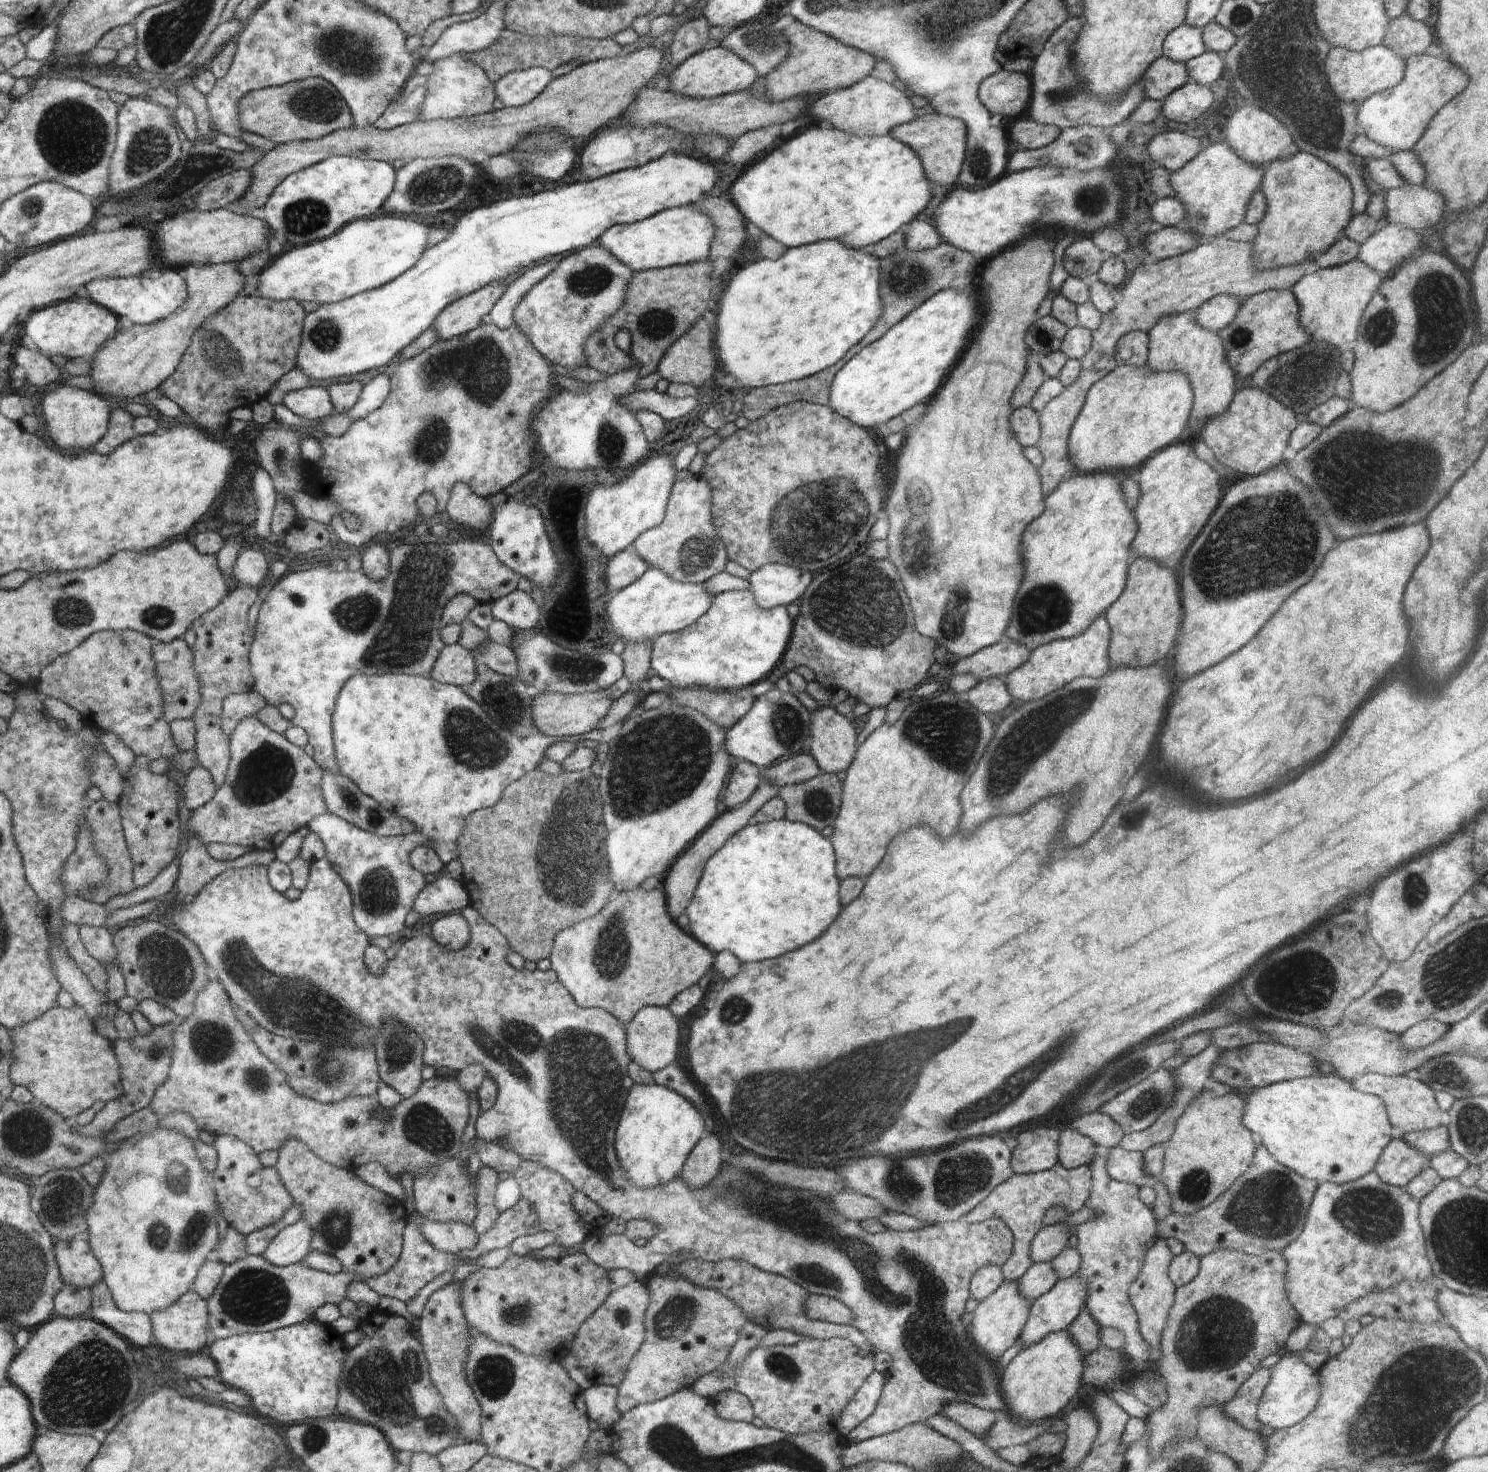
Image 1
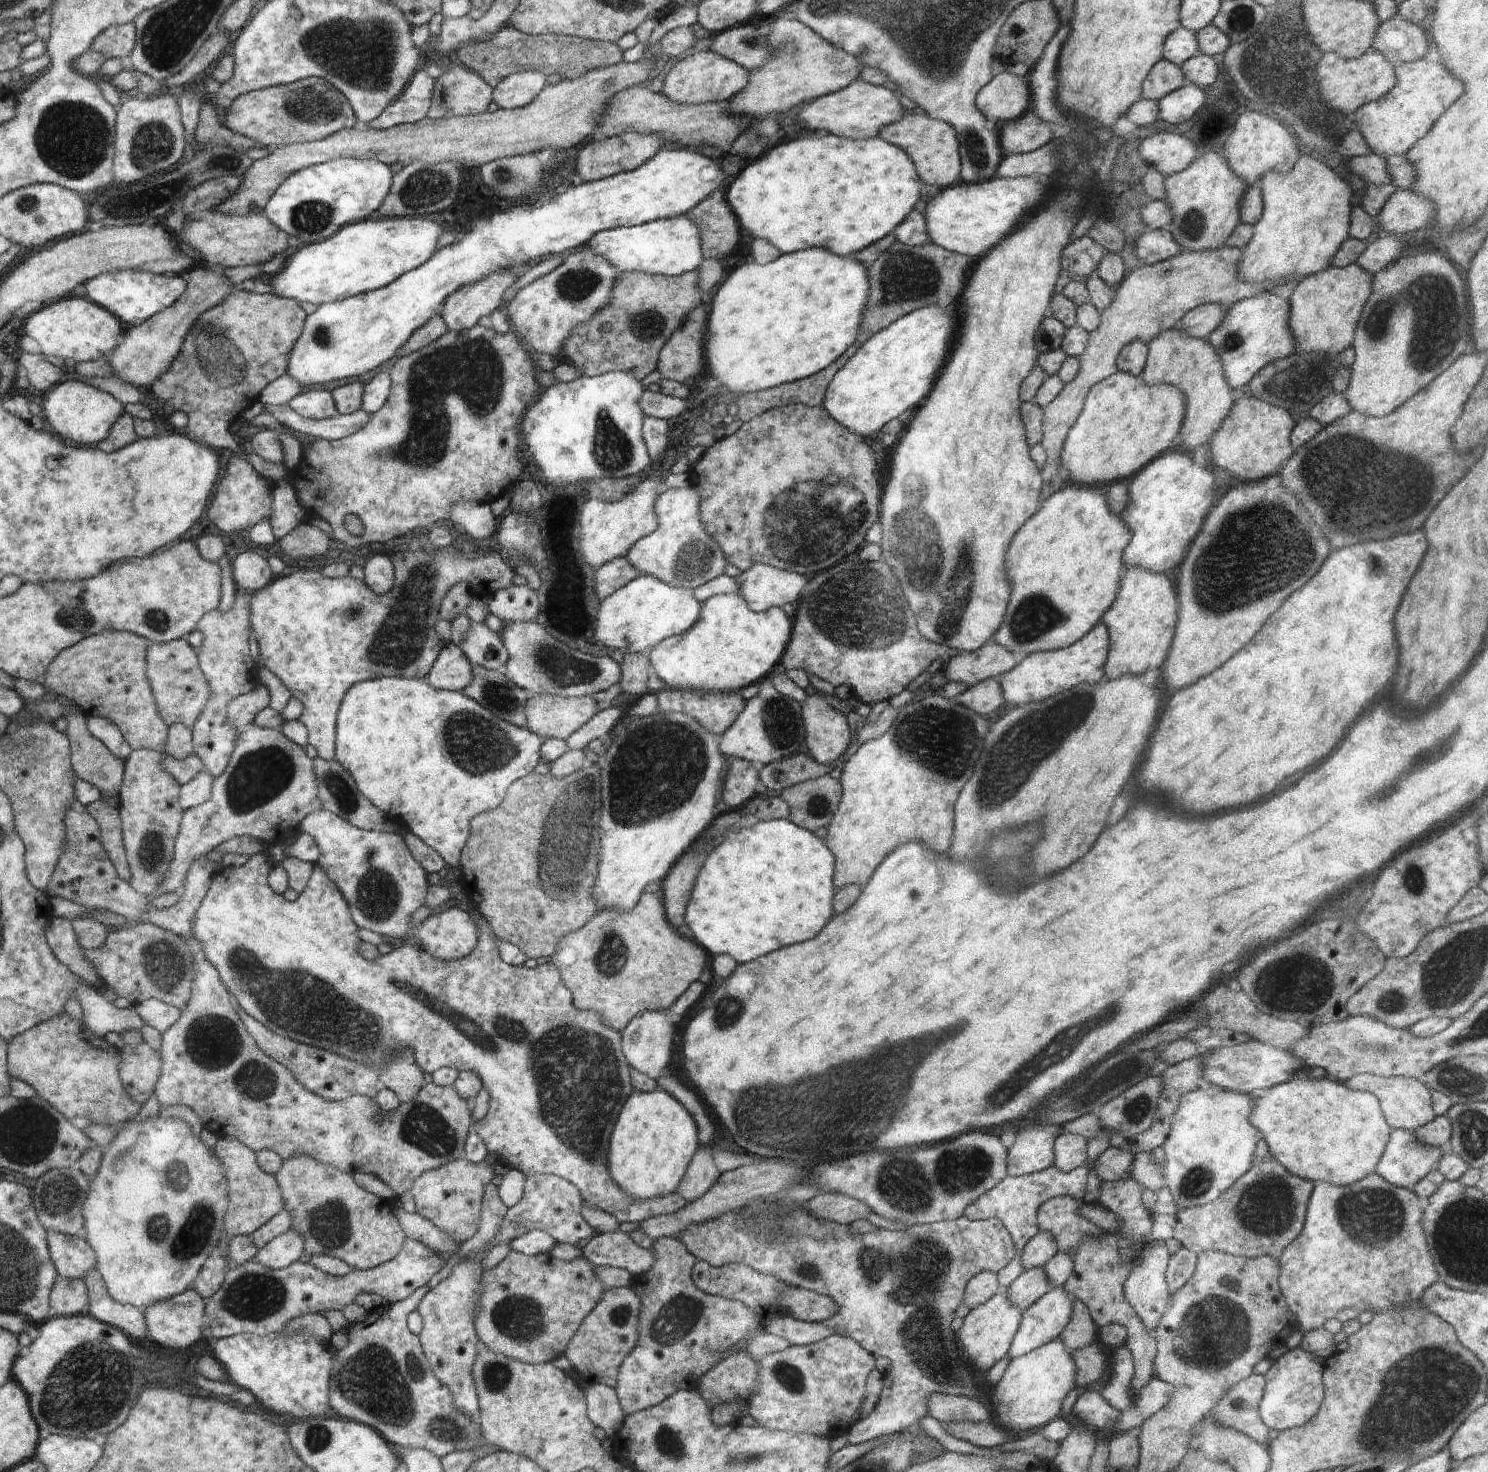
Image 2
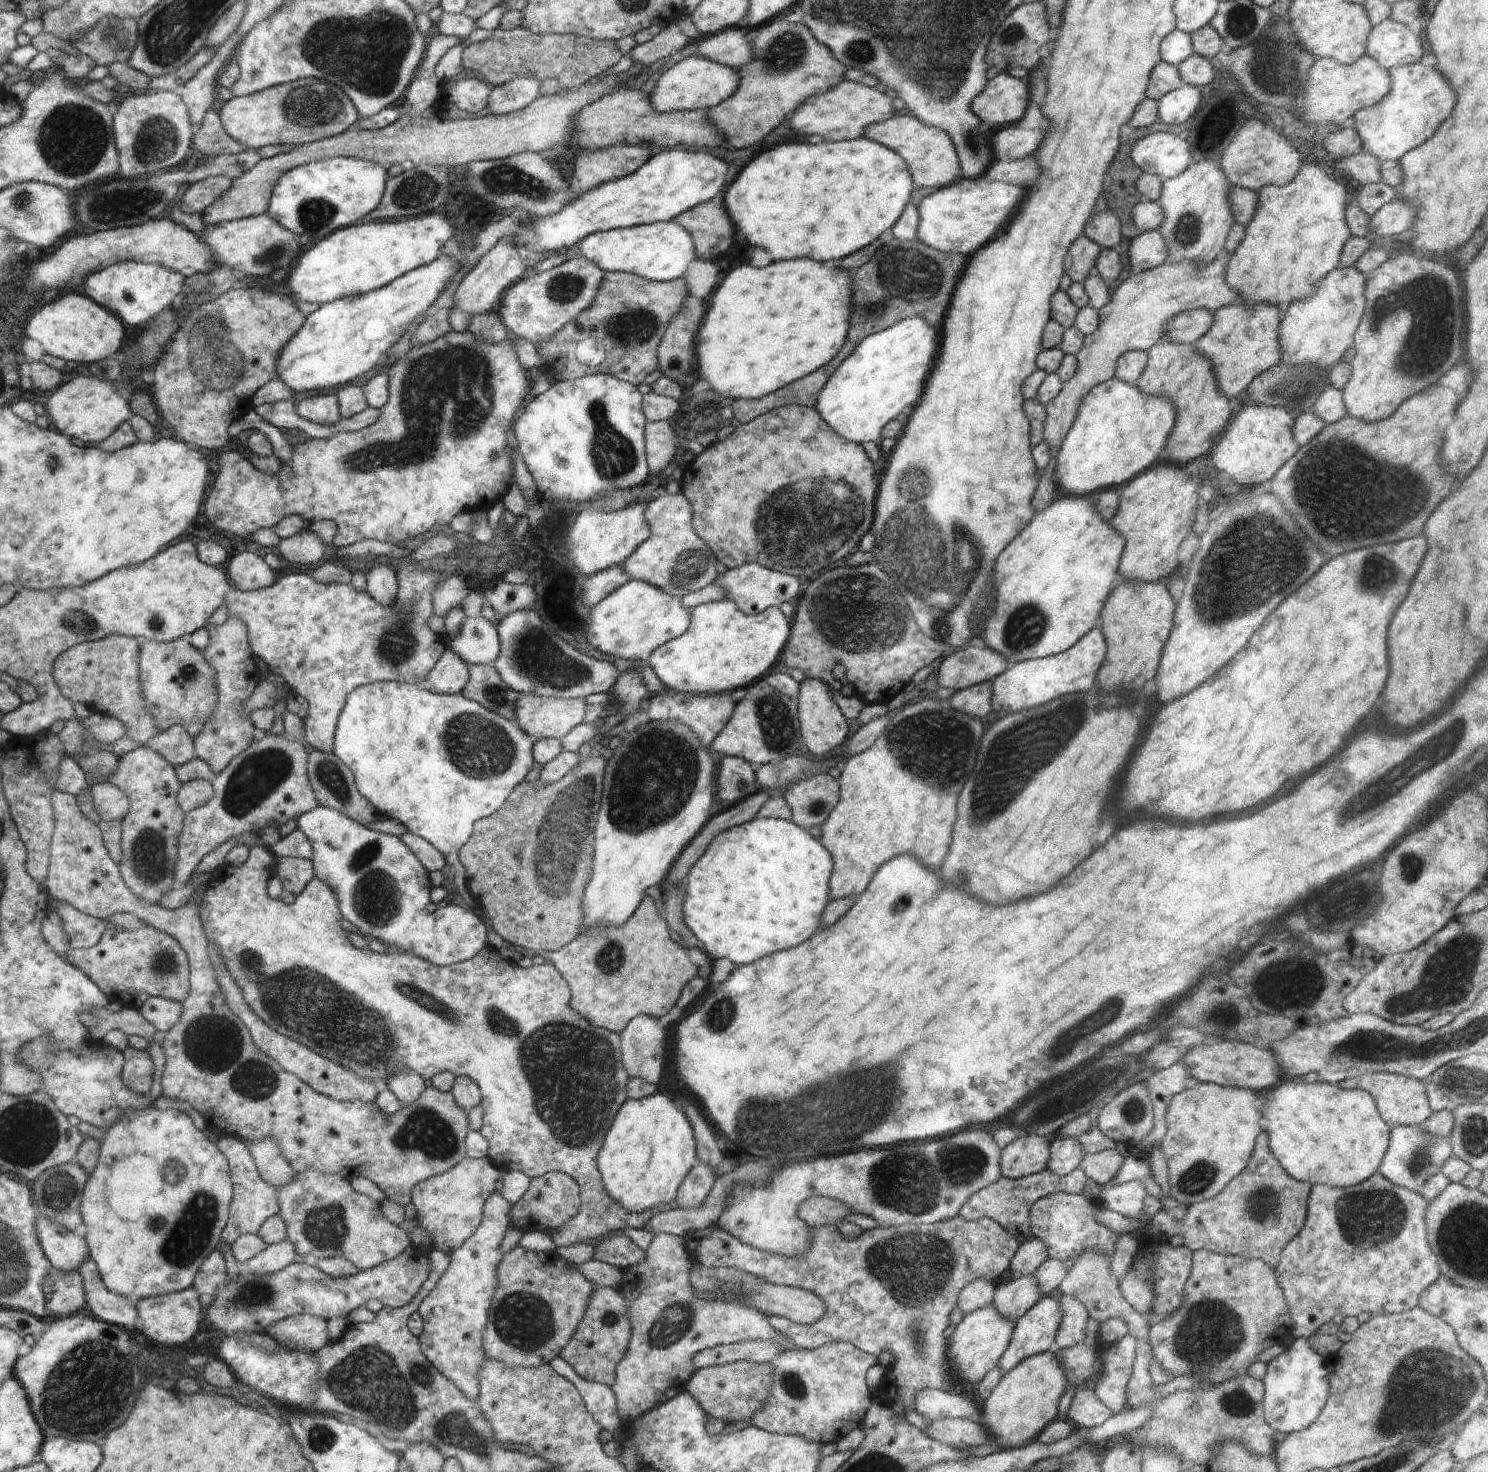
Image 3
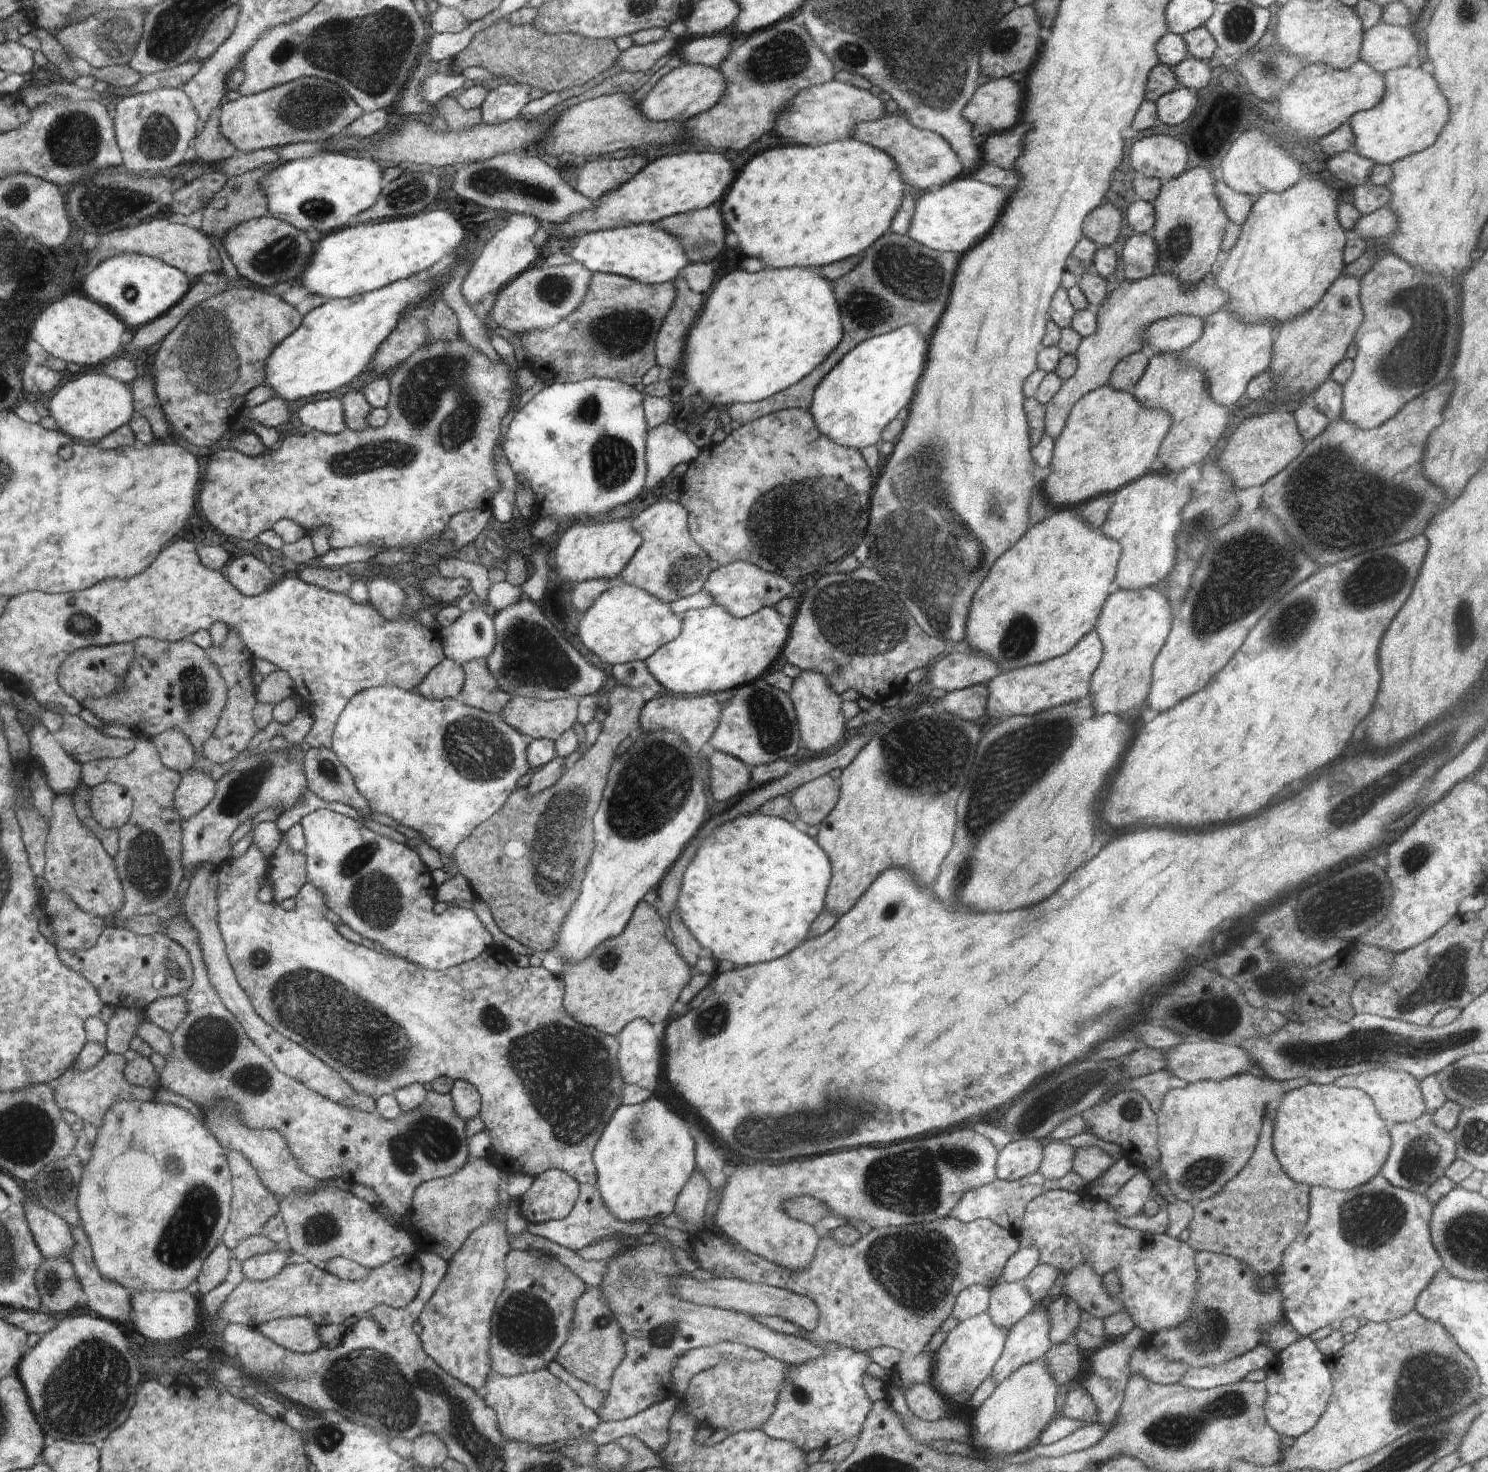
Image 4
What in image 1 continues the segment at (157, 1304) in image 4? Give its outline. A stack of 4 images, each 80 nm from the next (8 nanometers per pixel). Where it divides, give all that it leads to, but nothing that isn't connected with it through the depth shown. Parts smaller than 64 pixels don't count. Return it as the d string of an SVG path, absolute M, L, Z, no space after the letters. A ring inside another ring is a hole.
M195 1290L183 1294L168 1308L151 1314L154 1340L162 1350L198 1352L206 1342L209 1312Z

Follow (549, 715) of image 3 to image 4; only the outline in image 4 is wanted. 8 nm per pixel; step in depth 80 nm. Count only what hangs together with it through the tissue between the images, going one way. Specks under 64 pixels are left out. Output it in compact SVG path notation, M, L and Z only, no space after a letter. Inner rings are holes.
M513 695L501 717L520 734L531 739L556 740L577 720L574 698L544 701Z

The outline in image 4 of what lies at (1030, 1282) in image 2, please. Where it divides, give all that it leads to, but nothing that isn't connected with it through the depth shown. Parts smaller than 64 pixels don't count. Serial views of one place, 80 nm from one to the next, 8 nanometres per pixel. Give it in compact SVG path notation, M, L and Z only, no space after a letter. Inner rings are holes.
M1000 1281L989 1289L989 1314L994 1325L1009 1331L1021 1318L1036 1307L1022 1281Z

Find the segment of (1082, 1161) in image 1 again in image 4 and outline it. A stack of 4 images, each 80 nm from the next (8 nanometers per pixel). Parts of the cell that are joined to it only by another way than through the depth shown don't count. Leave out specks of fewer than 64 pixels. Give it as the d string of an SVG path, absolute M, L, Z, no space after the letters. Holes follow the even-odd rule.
M1047 1139L1043 1146L1043 1155L1037 1172L1044 1178L1059 1179L1071 1171L1075 1150L1071 1145L1062 1141Z

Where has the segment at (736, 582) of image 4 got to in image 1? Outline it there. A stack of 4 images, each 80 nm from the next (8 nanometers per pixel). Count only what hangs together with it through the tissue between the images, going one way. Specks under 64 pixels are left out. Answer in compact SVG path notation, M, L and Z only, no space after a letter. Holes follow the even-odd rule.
M780 563L766 564L750 573L748 589L764 609L787 606L800 601L811 584L810 574L812 572Z

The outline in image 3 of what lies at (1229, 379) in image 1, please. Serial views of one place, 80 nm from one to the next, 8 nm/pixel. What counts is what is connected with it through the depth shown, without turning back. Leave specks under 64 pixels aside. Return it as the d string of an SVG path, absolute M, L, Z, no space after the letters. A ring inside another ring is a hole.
M1160 339L1158 344L1151 346L1147 350L1147 358L1148 363L1137 380L1137 387L1144 394L1169 399L1174 403L1177 410L1176 424L1171 434L1168 435L1162 459L1178 466L1186 466L1196 460L1196 458L1202 458L1202 456L1210 453L1214 444L1217 444L1223 437L1225 430L1232 421L1230 400L1220 394L1215 383L1215 374L1209 358L1201 355L1194 344L1176 344L1166 339Z

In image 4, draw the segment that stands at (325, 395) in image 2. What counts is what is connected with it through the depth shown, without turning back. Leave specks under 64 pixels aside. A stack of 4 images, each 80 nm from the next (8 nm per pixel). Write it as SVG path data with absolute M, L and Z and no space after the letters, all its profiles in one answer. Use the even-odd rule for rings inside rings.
M326 398L304 404L297 415L307 428L335 435L347 428L342 399Z

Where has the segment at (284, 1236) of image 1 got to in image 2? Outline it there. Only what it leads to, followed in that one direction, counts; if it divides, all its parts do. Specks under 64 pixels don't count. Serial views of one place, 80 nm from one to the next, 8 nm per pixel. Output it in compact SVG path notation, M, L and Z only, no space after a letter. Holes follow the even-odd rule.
M290 1230L260 1247L253 1260L262 1266L280 1270L298 1261L302 1253L302 1237L296 1231Z

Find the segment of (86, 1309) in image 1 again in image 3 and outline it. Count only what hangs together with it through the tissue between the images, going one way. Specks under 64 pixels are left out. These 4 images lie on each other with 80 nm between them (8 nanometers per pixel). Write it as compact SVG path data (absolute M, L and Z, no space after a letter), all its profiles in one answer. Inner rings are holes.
M52 1268L44 1280L43 1290L49 1314L68 1316L86 1306L85 1288L78 1270L63 1271Z

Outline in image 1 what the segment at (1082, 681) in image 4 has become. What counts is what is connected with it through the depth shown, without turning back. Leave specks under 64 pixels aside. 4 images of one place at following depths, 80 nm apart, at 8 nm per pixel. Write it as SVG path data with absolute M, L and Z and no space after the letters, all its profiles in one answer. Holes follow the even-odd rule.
M1101 614L1080 636L1058 639L1040 645L1029 652L1029 657L1014 671L1004 676L1008 692L1016 700L1033 701L1054 692L1078 677L1100 678L1110 670L1109 646L1111 628Z

